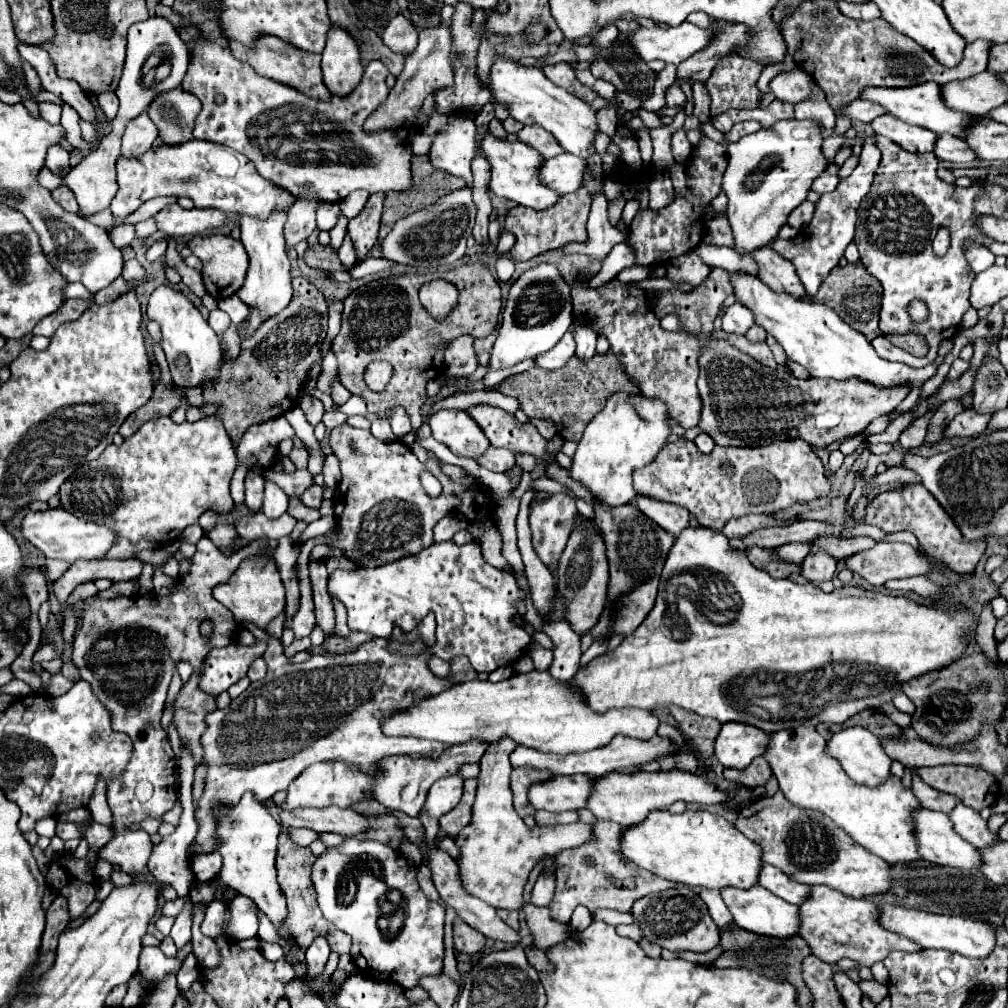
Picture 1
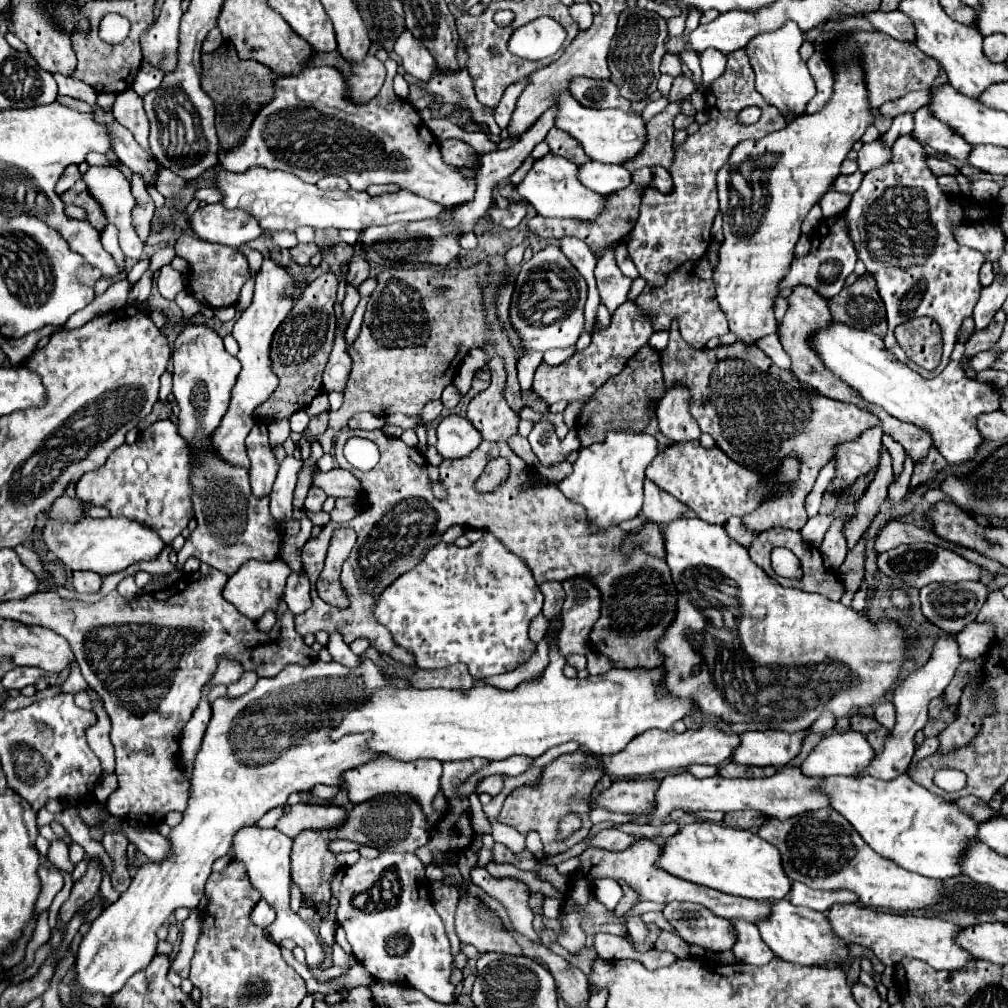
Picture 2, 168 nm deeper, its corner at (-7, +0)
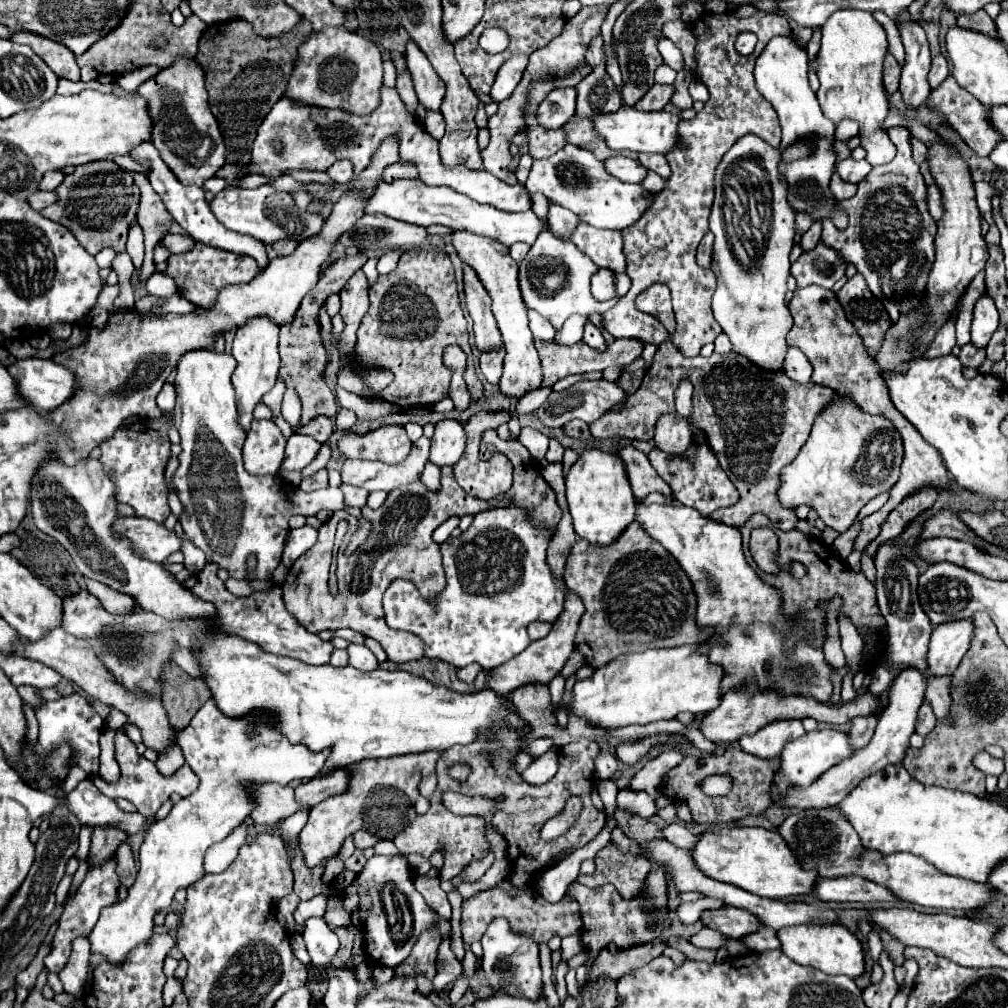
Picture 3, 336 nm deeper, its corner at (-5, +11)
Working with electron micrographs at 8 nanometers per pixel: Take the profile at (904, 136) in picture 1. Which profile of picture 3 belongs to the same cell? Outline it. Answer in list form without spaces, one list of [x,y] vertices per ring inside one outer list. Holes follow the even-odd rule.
[[[947,78],[939,88],[931,90],[931,96],[929,96],[927,102],[929,102],[931,108],[935,108],[935,110],[939,110],[941,114],[945,114],[949,126],[951,126],[953,130],[957,130],[957,134],[965,140],[965,144],[967,144],[971,150],[975,150],[979,156],[989,156],[989,152],[993,152],[993,148],[1003,140],[1001,134],[995,132],[993,124],[991,124],[989,118],[987,118],[987,116],[989,116],[989,108],[983,106],[973,94],[965,92],[965,88],[961,88],[961,86],[957,84],[957,80],[953,80],[953,78]]]

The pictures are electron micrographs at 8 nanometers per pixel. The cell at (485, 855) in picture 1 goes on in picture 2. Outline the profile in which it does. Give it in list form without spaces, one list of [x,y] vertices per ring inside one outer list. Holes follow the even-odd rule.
[[[613,827],[613,829],[603,829],[601,833],[593,833],[585,841],[589,843],[589,847],[599,847],[599,849],[607,849],[607,851],[623,851],[635,839],[637,837],[627,835],[627,833]]]

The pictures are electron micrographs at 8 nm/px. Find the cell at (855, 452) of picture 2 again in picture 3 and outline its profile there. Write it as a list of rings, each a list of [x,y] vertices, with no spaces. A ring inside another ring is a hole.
[[[837,394],[815,418],[811,436],[799,456],[781,470],[777,496],[781,506],[809,506],[825,526],[845,532],[859,510],[899,480],[903,442],[891,420],[867,414],[847,394]]]

